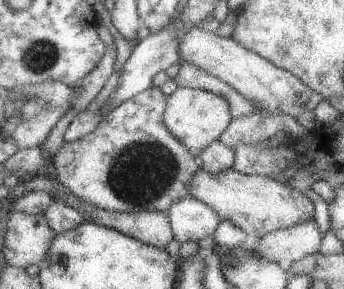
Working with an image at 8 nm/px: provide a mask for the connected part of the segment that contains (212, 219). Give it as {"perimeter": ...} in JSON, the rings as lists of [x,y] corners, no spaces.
{"perimeter":[[[194,197],[178,199],[168,206],[166,215],[173,231],[173,239],[180,243],[201,241],[207,235],[212,235],[222,221],[214,209]]]}

